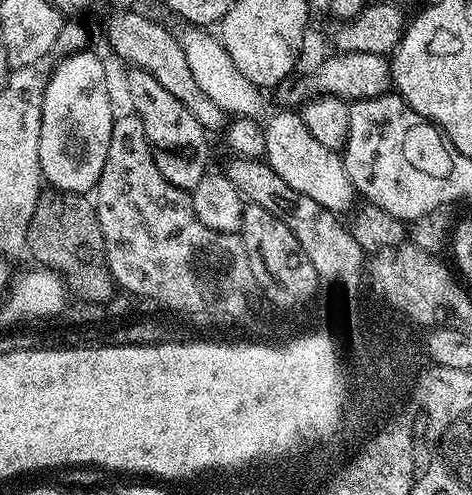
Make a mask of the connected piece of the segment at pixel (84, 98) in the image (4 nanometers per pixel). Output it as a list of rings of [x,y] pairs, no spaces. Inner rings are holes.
[[[82,50],[64,57],[54,67],[46,86],[45,103],[48,107],[42,114],[38,161],[44,183],[58,192],[85,194],[96,189],[103,162],[107,162],[107,146],[111,146],[111,127],[107,126],[107,120],[105,124],[105,112],[93,105],[97,100],[97,56],[91,51]]]

